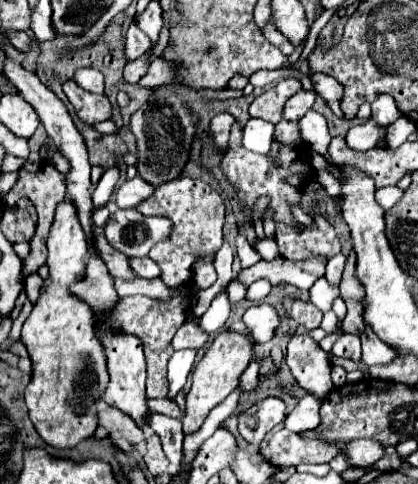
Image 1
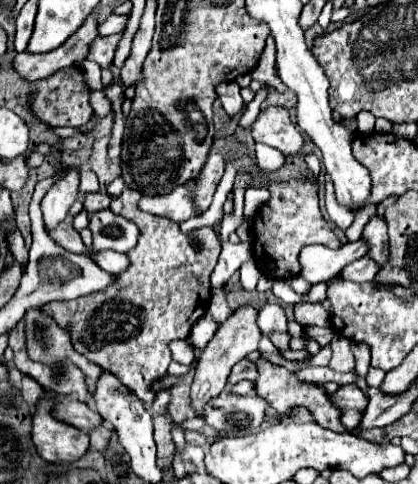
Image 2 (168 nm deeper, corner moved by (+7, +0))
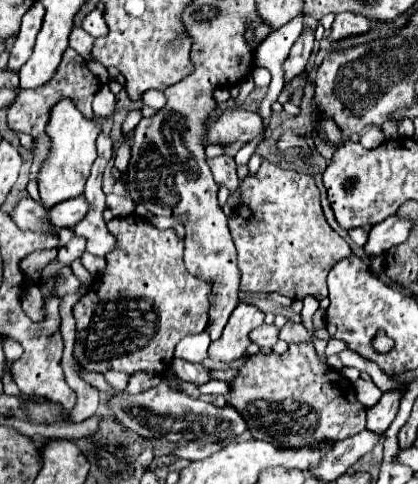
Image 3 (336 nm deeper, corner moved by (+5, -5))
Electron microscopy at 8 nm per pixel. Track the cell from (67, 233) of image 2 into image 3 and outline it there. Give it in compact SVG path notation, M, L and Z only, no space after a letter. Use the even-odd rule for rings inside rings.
M21 198L17 202L17 206L9 212L9 216L21 230L51 230L51 232L55 232L55 228L51 228L51 224L43 218L45 212L47 210L43 206L39 206L39 202L35 202L33 198Z

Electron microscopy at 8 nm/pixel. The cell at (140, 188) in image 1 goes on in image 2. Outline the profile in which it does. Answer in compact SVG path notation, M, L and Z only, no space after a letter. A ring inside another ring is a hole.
M101 191L87 193L87 195L83 195L83 207L85 207L87 213L95 213L95 211L101 211L101 209L109 209L113 199L115 199L113 195L101 193Z

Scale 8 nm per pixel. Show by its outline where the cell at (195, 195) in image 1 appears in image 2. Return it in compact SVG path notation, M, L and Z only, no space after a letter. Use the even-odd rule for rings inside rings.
M125 189L111 205L113 213L131 219L141 229L137 247L127 253L131 265L117 275L117 285L73 301L51 301L41 305L39 311L59 327L69 323L77 353L103 369L113 369L129 391L151 403L155 399L153 385L167 373L171 363L169 341L183 339L191 329L191 317L199 319L205 313L209 275L217 265L221 243L215 227L183 233L179 223L169 217L141 211L141 197L135 189Z

